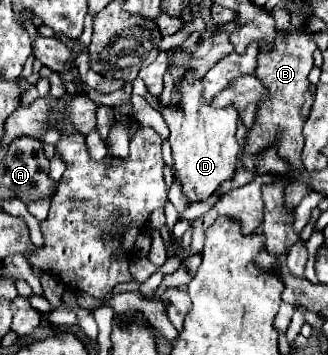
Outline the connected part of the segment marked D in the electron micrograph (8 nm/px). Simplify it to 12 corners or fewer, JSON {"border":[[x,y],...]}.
{"border":[[187,70],[163,110],[191,202],[233,178],[239,112]]}

